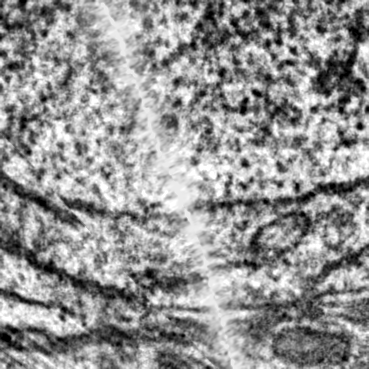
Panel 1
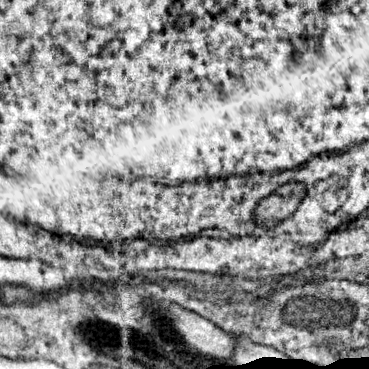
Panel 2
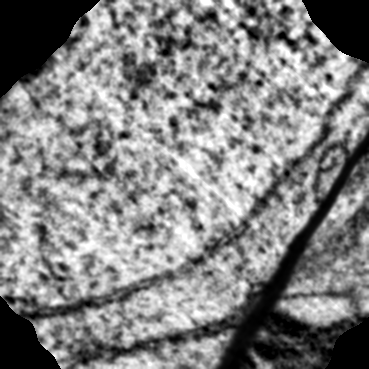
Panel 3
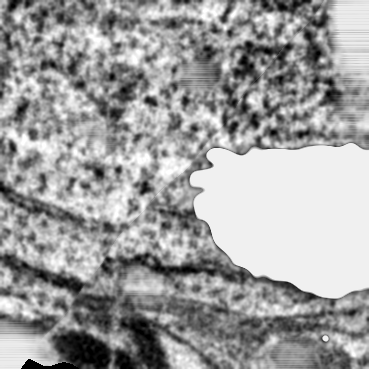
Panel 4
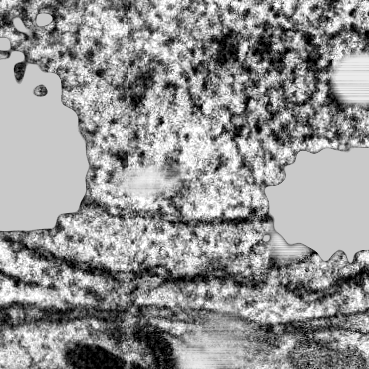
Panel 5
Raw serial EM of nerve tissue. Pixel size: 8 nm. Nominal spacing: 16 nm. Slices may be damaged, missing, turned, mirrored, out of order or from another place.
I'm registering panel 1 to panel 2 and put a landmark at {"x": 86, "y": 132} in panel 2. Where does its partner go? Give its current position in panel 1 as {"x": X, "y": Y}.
{"x": 116, "y": 157}

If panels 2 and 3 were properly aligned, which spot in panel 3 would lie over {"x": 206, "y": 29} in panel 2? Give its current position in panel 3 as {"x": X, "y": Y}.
{"x": 168, "y": 67}

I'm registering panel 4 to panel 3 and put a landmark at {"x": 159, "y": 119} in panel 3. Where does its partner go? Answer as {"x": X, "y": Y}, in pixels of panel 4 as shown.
{"x": 186, "y": 116}

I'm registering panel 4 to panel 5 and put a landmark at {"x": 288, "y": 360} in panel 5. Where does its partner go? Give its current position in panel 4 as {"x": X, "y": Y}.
{"x": 273, "y": 356}

